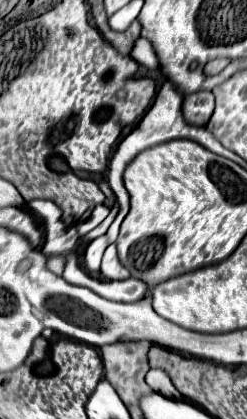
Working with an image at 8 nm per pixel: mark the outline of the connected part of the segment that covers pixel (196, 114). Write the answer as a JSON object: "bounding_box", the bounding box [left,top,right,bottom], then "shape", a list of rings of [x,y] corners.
{"bounding_box":[183,91,215,125],"shape":[[[197,91],[183,99],[183,117],[189,125],[207,125],[213,115],[215,97],[211,91]]]}

